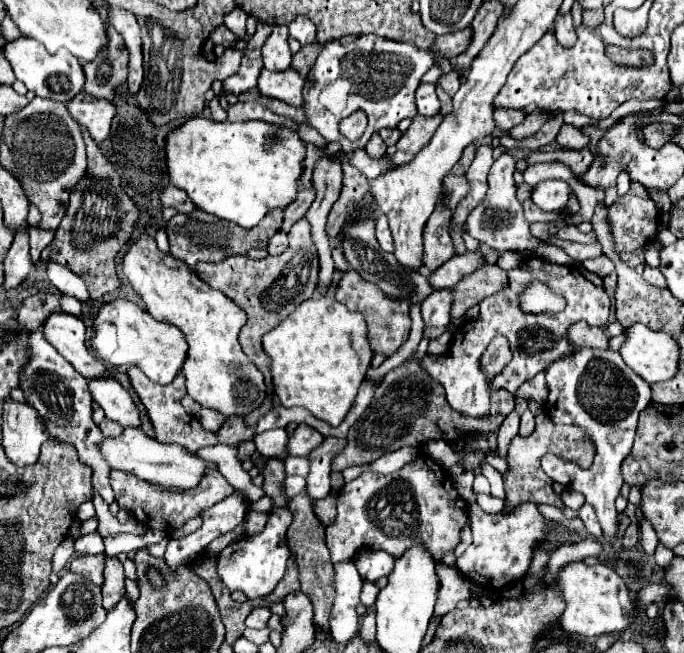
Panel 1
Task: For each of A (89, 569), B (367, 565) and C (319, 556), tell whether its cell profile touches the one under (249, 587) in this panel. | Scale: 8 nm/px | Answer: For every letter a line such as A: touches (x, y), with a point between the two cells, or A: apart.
A: apart
B: apart
C: touches (287, 531)

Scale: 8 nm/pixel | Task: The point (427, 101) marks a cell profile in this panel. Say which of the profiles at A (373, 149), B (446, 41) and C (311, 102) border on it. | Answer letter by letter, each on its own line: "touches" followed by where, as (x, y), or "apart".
A: apart
B: apart
C: touches (414, 97)

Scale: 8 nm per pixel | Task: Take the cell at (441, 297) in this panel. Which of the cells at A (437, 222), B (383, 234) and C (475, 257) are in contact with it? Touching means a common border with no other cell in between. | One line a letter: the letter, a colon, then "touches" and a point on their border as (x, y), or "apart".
A: apart
B: apart
C: touches (442, 289)

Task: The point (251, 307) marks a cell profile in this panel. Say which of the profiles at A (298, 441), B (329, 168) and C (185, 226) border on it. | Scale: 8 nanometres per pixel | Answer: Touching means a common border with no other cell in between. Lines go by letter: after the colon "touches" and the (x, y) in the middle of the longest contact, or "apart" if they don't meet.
A: apart
B: touches (315, 250)
C: touches (220, 260)

